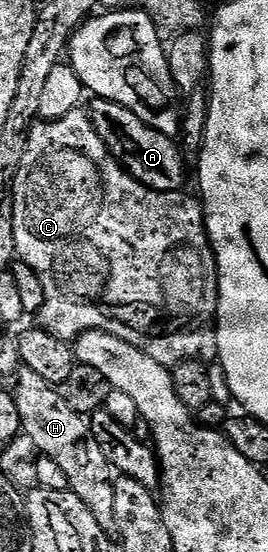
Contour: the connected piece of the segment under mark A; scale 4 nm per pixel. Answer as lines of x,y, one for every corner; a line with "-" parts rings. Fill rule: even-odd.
100,97
96,104
96,128
100,139
104,139
108,151
139,183
158,193
177,193
185,186
182,184
186,181
188,161
175,138
156,131
148,123
144,123
140,115
128,111
128,107
120,103

